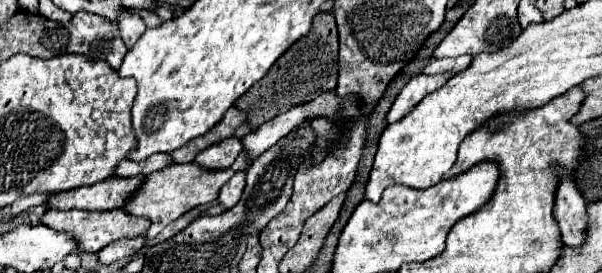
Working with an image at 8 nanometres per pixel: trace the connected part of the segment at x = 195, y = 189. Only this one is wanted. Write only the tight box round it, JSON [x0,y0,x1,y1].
[122,162,234,244]

